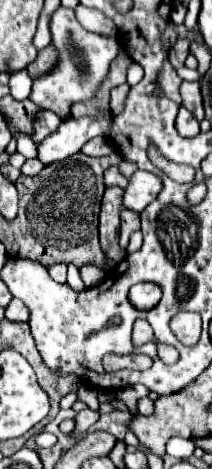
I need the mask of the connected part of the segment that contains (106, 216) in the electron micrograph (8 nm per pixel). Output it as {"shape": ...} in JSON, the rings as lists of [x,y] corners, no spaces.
{"shape":[[[106,187],[100,208],[100,247],[106,257],[114,263],[124,259],[124,249],[118,247],[118,223],[120,223],[120,209],[122,209],[122,191],[120,187]]]}

